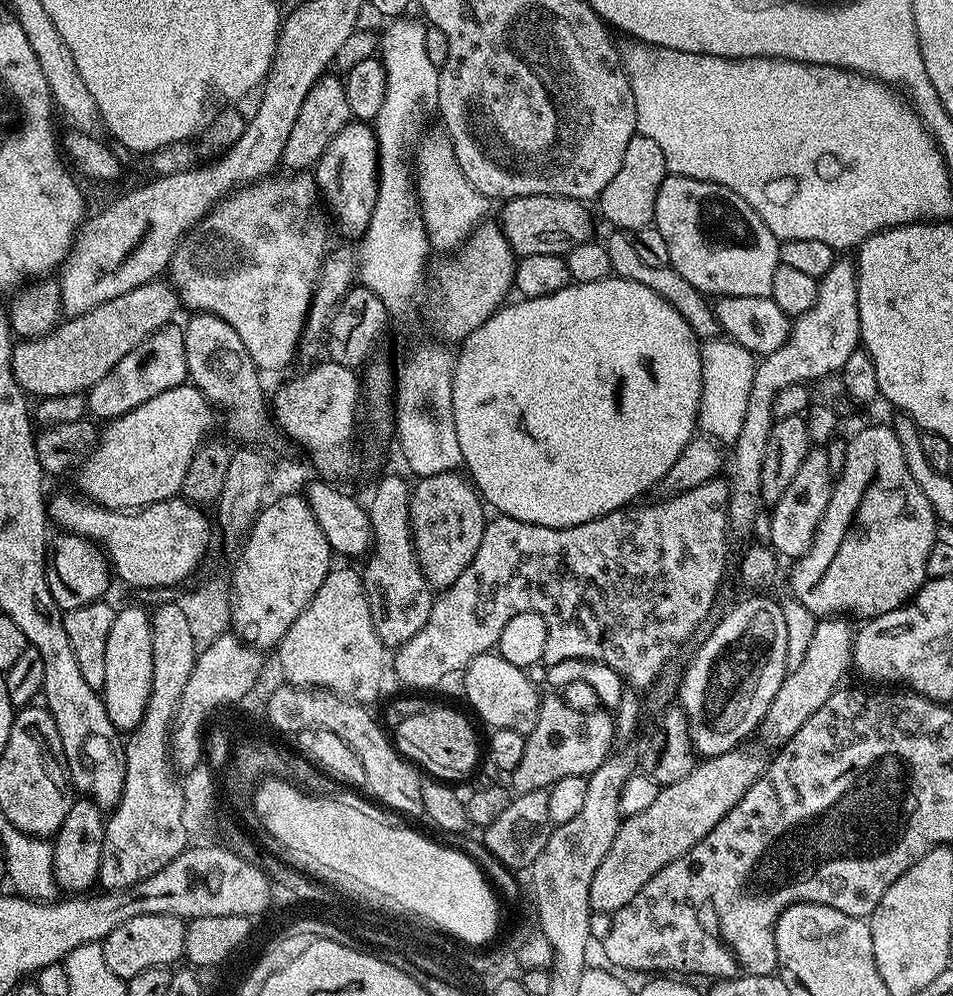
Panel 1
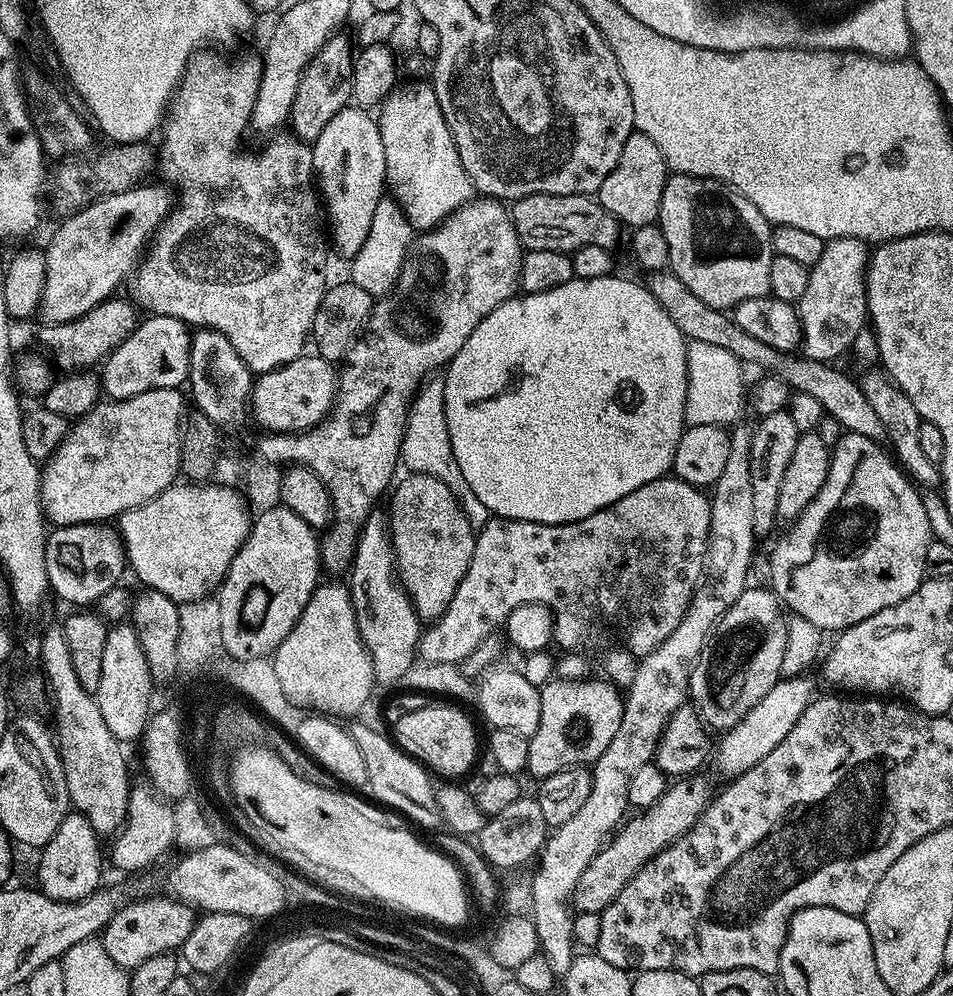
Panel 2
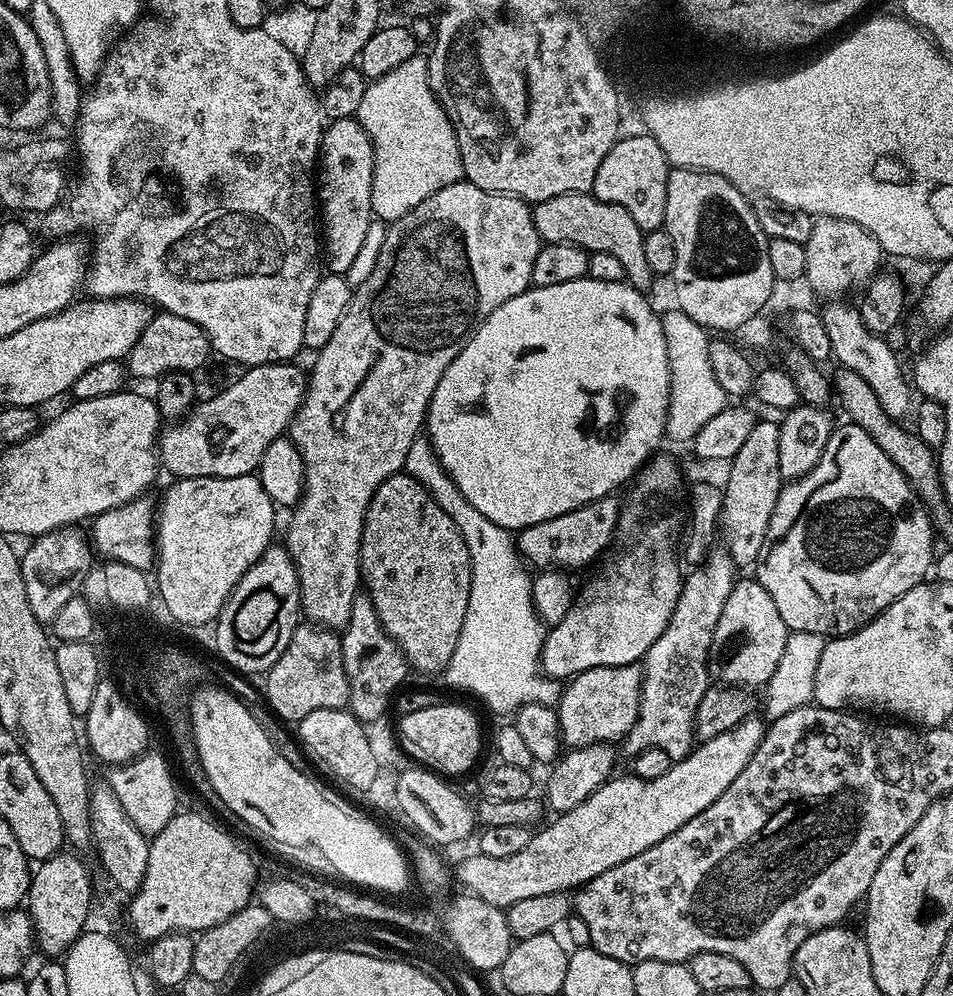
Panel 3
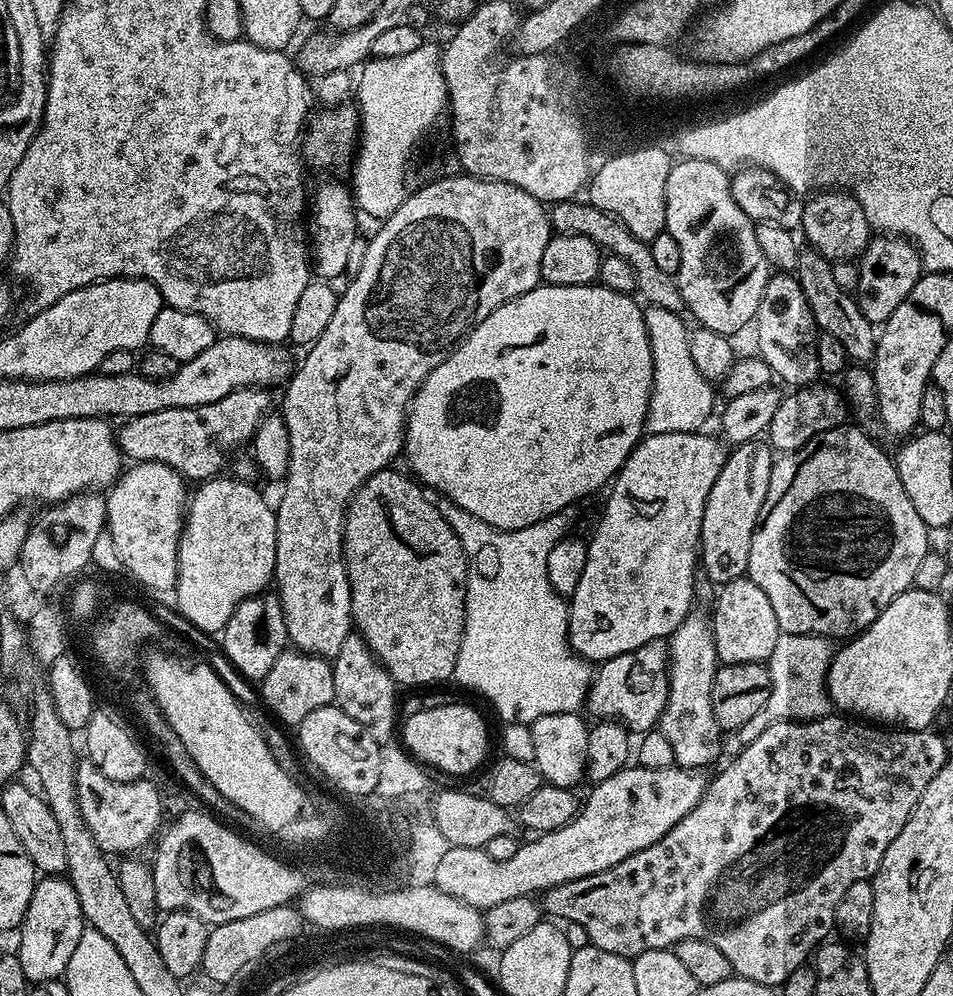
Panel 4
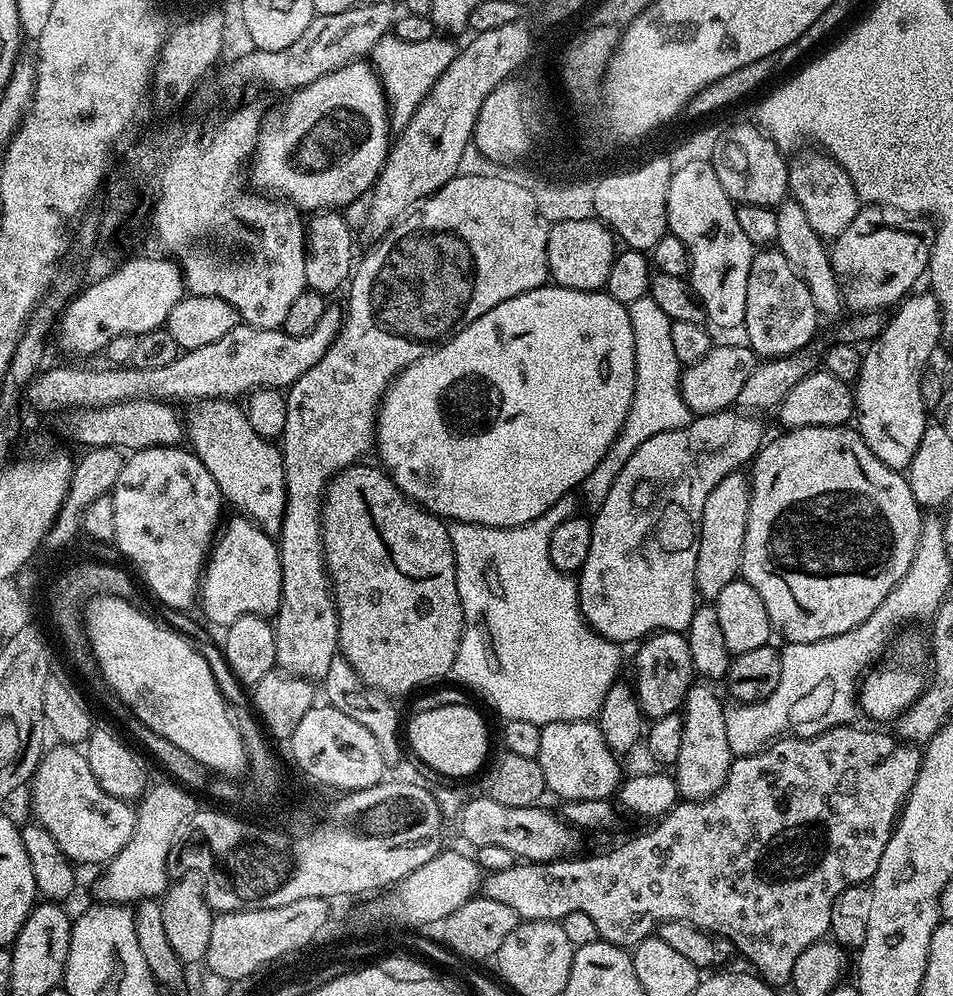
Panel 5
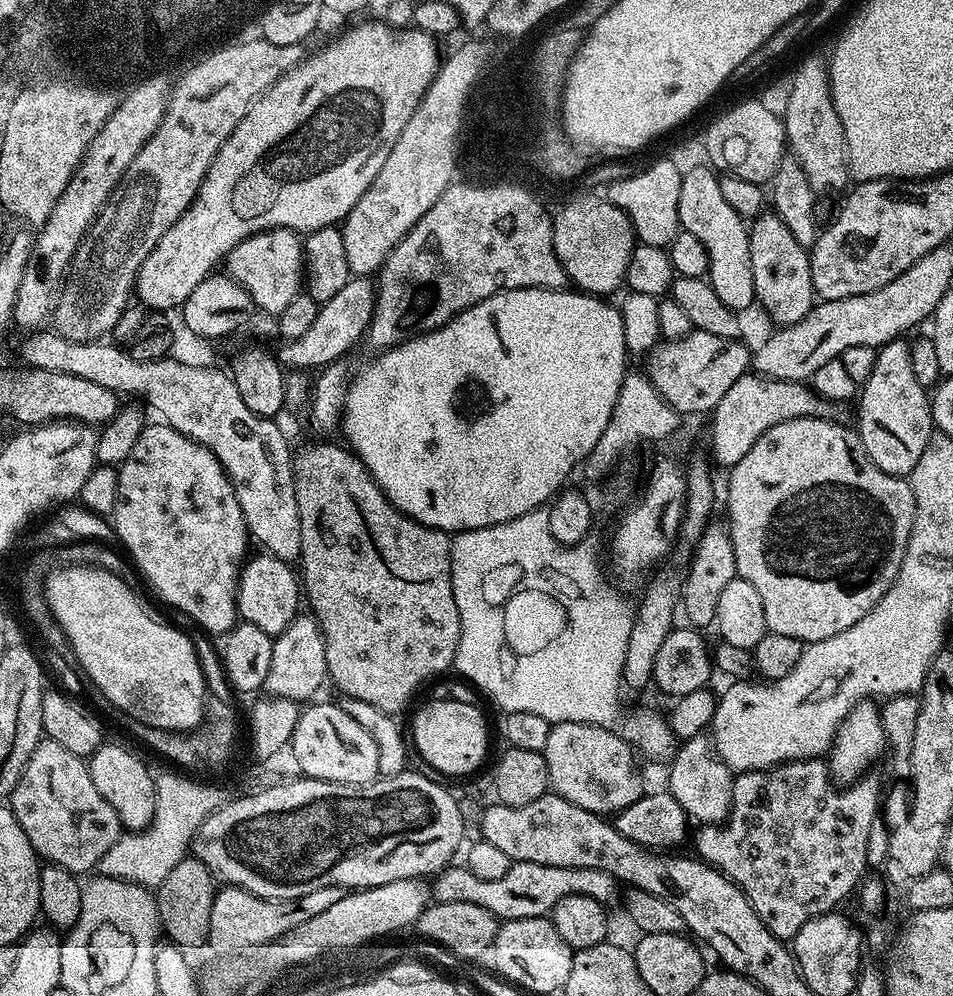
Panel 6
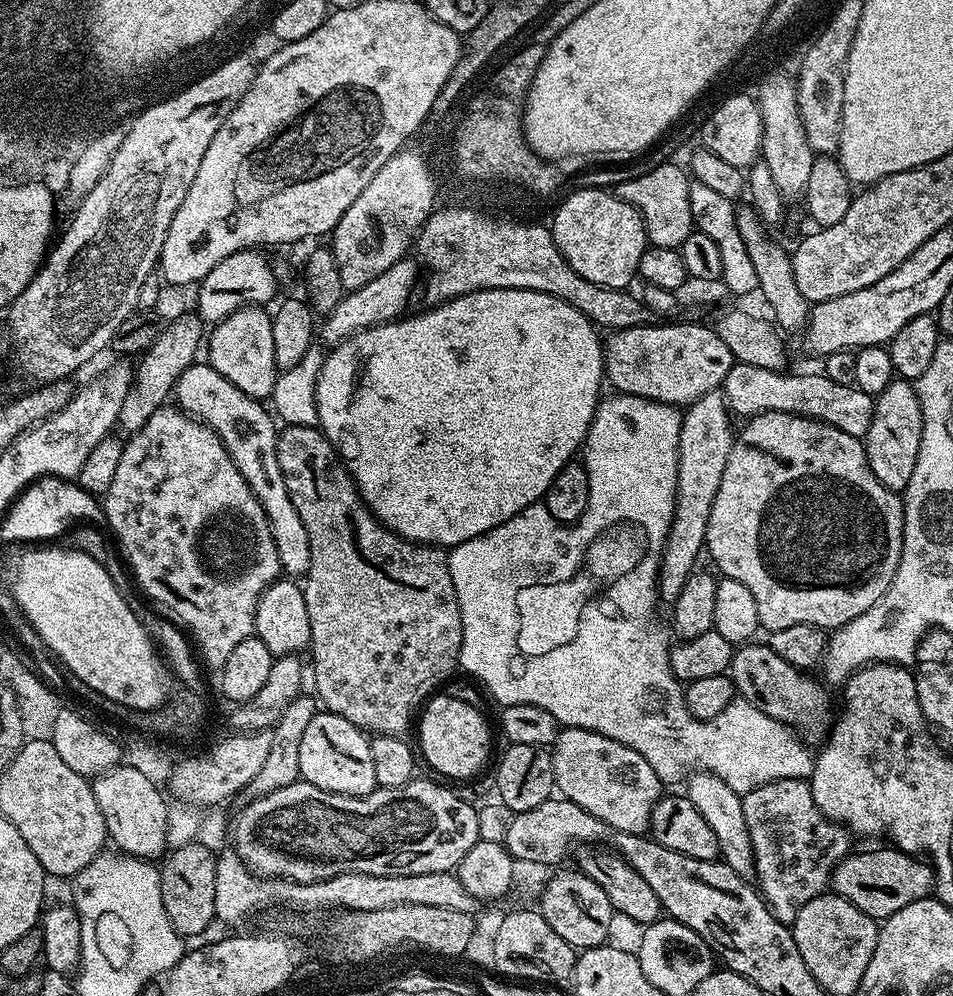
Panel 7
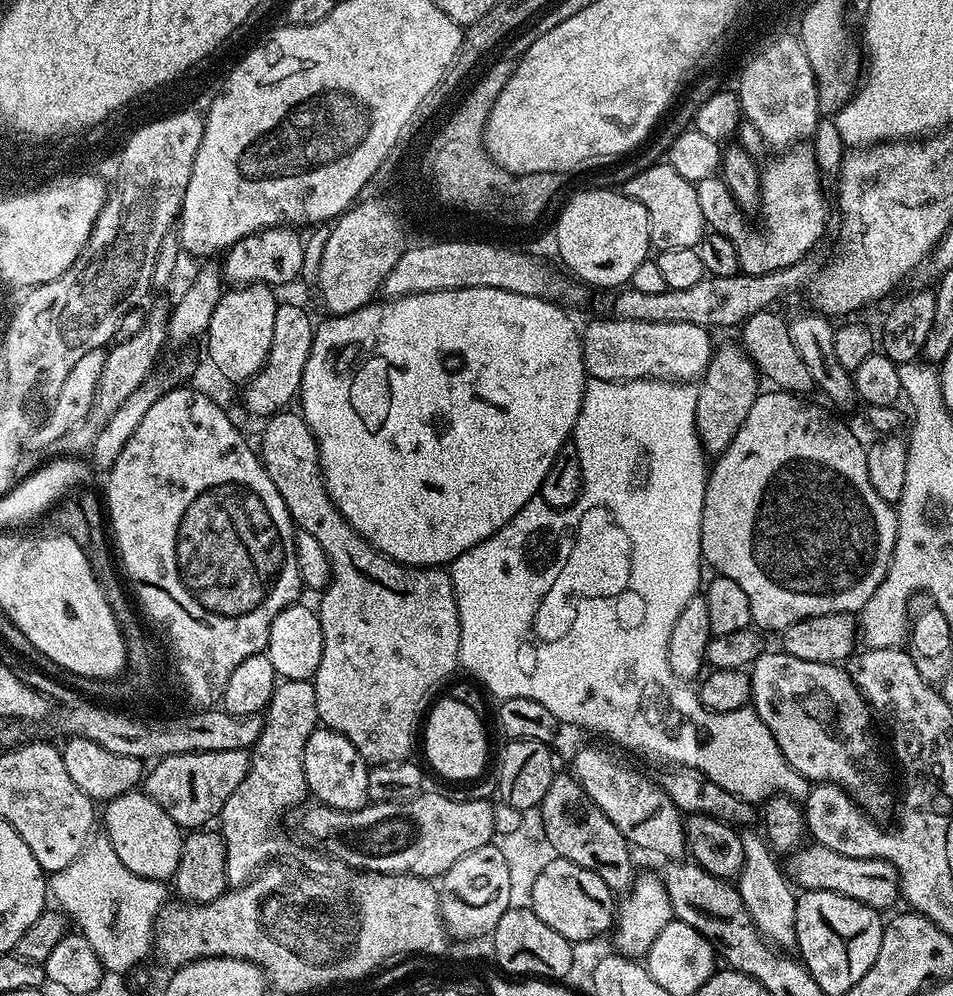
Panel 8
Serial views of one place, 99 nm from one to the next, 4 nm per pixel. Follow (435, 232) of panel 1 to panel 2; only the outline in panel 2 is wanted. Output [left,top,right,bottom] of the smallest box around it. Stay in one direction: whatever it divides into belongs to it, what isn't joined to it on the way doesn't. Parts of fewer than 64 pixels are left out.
[378,80,474,230]

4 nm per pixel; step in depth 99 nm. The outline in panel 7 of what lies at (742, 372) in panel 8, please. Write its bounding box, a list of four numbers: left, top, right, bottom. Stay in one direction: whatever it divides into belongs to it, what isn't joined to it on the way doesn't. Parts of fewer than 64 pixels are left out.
[656,391,734,606]

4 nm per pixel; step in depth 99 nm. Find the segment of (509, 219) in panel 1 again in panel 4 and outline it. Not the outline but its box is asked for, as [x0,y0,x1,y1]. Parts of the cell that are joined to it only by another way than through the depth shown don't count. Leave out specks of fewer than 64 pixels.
[550,200,684,312]

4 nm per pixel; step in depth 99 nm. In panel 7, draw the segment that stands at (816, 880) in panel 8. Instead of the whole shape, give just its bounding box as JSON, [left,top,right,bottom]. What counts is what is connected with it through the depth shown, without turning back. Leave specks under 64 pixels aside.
[830,847,934,922]

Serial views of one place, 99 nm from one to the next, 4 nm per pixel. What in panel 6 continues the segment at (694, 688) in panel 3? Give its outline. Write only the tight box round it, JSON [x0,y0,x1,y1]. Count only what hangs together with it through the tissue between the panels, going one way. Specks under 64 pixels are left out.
[667,734,734,825]

